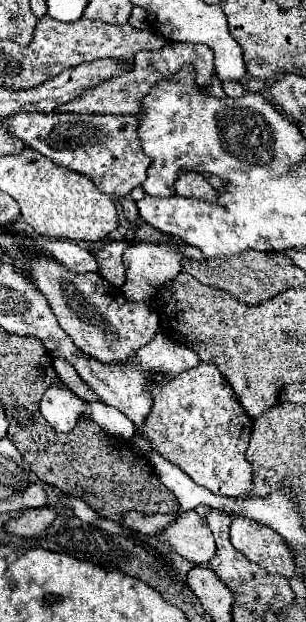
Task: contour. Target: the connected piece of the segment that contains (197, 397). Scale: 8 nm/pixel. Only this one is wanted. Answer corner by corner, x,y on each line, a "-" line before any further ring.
199,363
181,375
163,375
154,382
151,393
155,403
141,437
165,459
179,465
197,485
215,495
245,497
253,487
253,465
245,457
253,419
243,411
219,369

